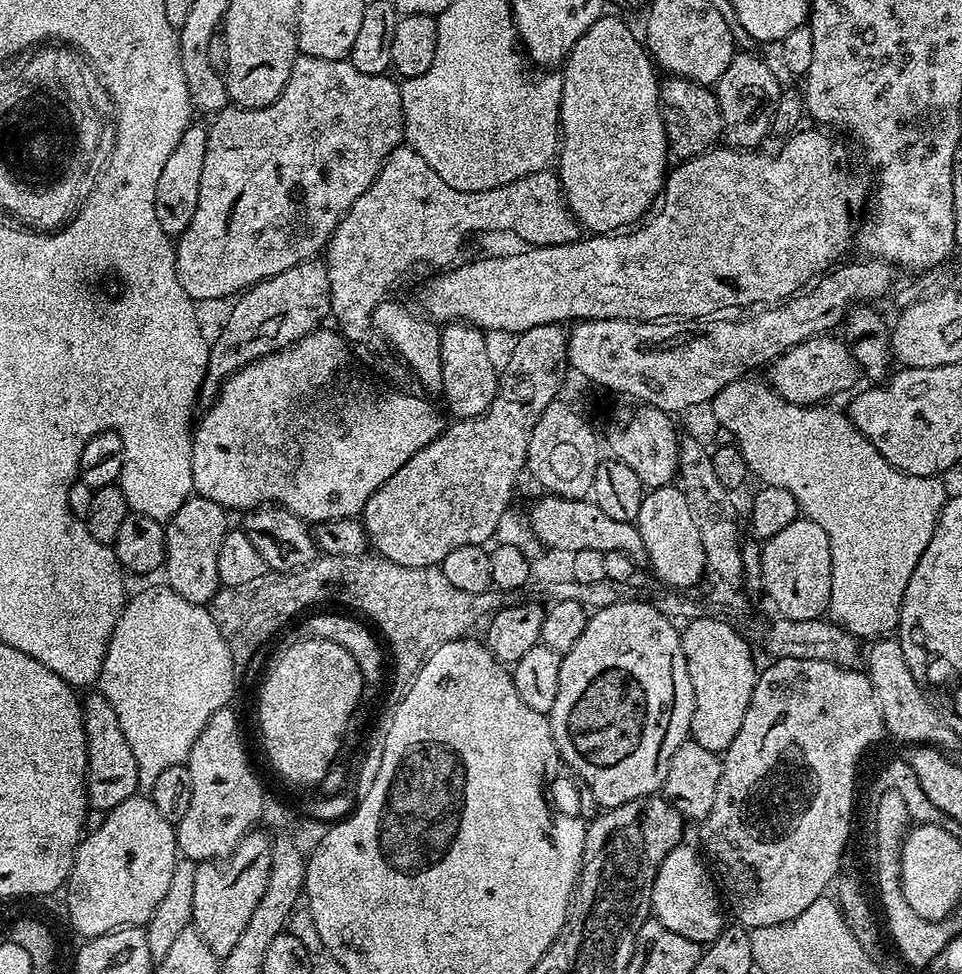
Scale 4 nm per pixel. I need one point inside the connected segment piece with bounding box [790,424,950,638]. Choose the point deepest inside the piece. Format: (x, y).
(879, 520)

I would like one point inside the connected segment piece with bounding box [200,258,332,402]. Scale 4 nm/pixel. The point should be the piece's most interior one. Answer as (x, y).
(272, 315)

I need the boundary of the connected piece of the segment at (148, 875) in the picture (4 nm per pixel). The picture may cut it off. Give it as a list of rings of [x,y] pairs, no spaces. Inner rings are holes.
[[[137,794],[126,798],[122,806],[111,808],[106,813],[102,826],[81,839],[72,863],[72,872],[68,875],[67,923],[71,931],[77,937],[80,935],[80,938],[91,938],[107,932],[117,932],[120,928],[134,928],[147,924],[148,919],[154,914],[154,906],[162,902],[162,897],[170,886],[170,877],[174,875],[177,859],[175,827],[166,822],[166,818],[162,818],[162,813],[158,811],[158,806],[154,806],[151,798]]]

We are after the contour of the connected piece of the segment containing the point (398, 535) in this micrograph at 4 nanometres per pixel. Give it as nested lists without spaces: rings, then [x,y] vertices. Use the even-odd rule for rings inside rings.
[[[543,324],[519,333],[515,337],[516,345],[513,346],[512,353],[508,356],[508,361],[505,362],[504,368],[502,364],[502,367],[499,369],[494,402],[490,402],[488,409],[481,416],[466,418],[465,420],[453,419],[445,427],[444,431],[440,433],[438,439],[427,444],[422,450],[418,450],[418,454],[414,454],[414,458],[410,458],[410,462],[406,462],[406,466],[402,466],[402,470],[398,470],[398,474],[394,474],[386,482],[382,482],[382,486],[378,486],[378,490],[366,502],[362,513],[362,523],[369,545],[384,559],[394,562],[398,566],[435,568],[444,561],[446,554],[450,554],[450,550],[458,550],[458,546],[474,546],[475,544],[484,546],[489,543],[488,539],[491,541],[495,537],[498,530],[498,522],[502,522],[502,514],[506,514],[513,507],[512,491],[516,488],[516,479],[519,478],[520,472],[522,476],[528,462],[530,434],[534,434],[534,426],[538,426],[538,418],[542,418],[546,406],[550,406],[550,402],[554,402],[561,395],[560,387],[563,386],[564,379],[570,376],[568,366],[568,332],[562,329],[563,327],[560,324]]]

